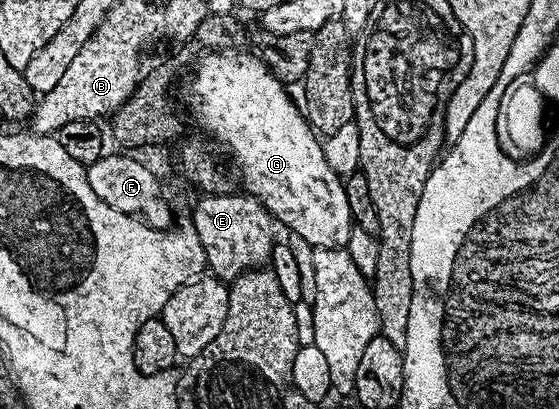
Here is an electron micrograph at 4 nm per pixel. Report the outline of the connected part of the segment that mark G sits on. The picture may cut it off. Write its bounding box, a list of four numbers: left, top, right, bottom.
[188,50,354,248]

